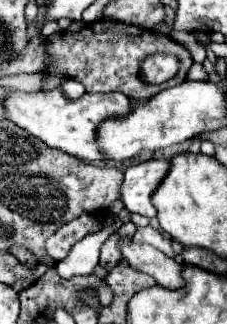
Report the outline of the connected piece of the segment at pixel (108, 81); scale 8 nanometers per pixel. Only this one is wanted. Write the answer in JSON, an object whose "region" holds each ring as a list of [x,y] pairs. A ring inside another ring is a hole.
{"region":[[[107,19],[85,25],[79,33],[73,33],[73,35],[61,33],[61,35],[47,39],[47,53],[49,53],[49,61],[51,61],[51,65],[47,67],[49,73],[63,73],[63,75],[69,75],[69,77],[81,81],[85,85],[87,93],[119,91],[137,101],[145,101],[163,89],[183,83],[185,75],[193,63],[191,53],[181,43],[177,43],[161,33],[155,33],[151,29],[123,25],[119,21],[107,21]],[[151,53],[173,53],[181,63],[177,75],[165,83],[147,85],[141,79],[141,63]]]}

